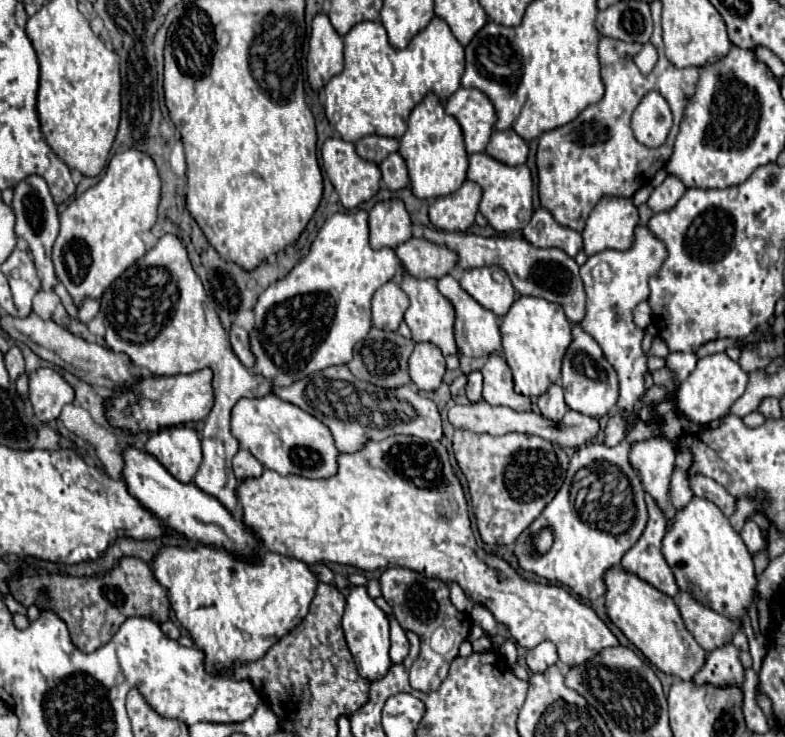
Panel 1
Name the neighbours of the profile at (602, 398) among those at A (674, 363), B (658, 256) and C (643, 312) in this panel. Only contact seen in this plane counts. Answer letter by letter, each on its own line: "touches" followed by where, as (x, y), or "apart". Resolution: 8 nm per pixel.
A: apart
B: touches (606, 360)
C: apart

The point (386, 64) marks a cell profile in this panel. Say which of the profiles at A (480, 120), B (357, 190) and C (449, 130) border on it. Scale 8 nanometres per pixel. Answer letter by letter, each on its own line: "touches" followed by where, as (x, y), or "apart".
A: touches (452, 93)
B: touches (345, 140)
C: touches (416, 105)

